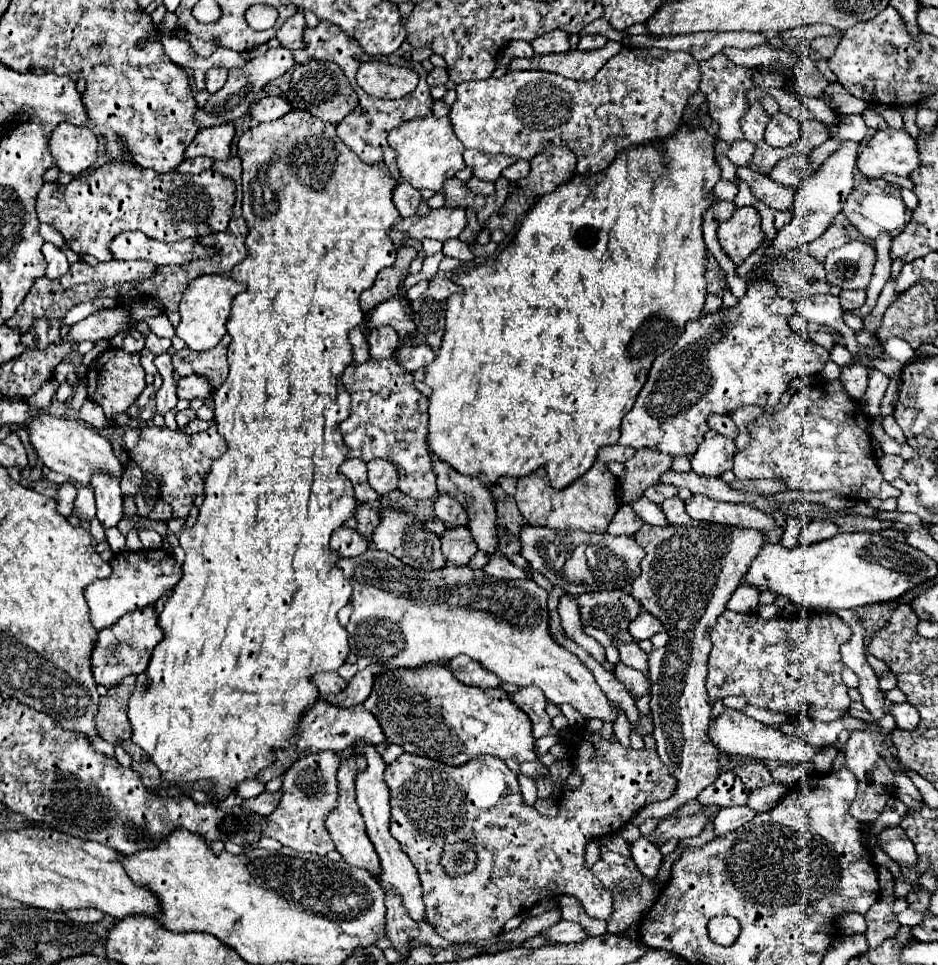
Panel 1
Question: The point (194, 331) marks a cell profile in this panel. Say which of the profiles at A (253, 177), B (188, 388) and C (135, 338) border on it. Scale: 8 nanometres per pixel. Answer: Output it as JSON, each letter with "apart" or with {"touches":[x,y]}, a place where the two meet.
{"A":{"touches":[232,300]},"B":"apart","C":"apart"}

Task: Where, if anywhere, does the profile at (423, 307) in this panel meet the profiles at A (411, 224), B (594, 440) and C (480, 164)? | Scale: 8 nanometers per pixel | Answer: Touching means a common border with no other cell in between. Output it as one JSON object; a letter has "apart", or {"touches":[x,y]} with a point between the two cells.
{"A":"apart","B":{"touches":[446,308]},"C":"apart"}

